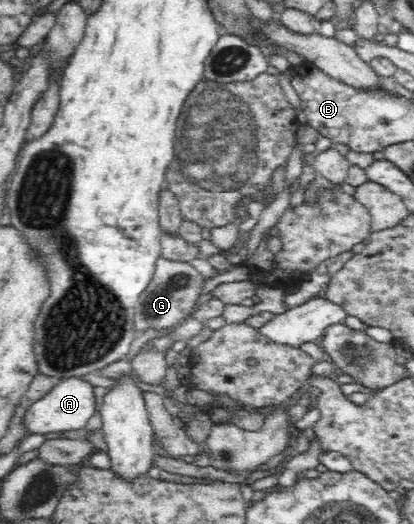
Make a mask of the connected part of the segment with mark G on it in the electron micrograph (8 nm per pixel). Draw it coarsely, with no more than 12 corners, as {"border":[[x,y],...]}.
{"border":[[161,254],[135,306],[135,330],[168,329],[194,310],[205,280]]}

